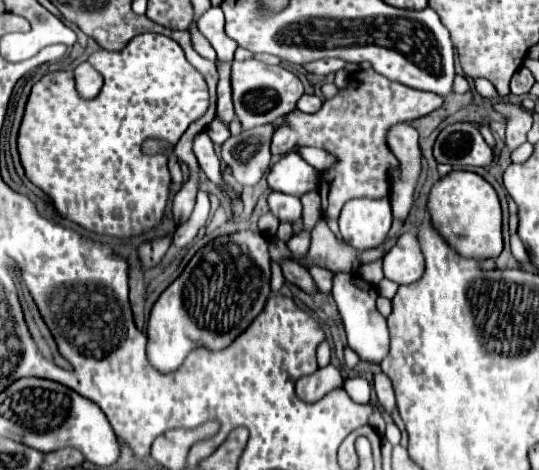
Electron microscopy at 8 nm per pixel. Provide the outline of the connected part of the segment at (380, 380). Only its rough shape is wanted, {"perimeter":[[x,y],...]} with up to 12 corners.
{"perimeter":[[375,374],[379,404],[393,416],[403,432],[401,444],[407,446],[405,426],[399,418],[395,394],[387,374]]}

